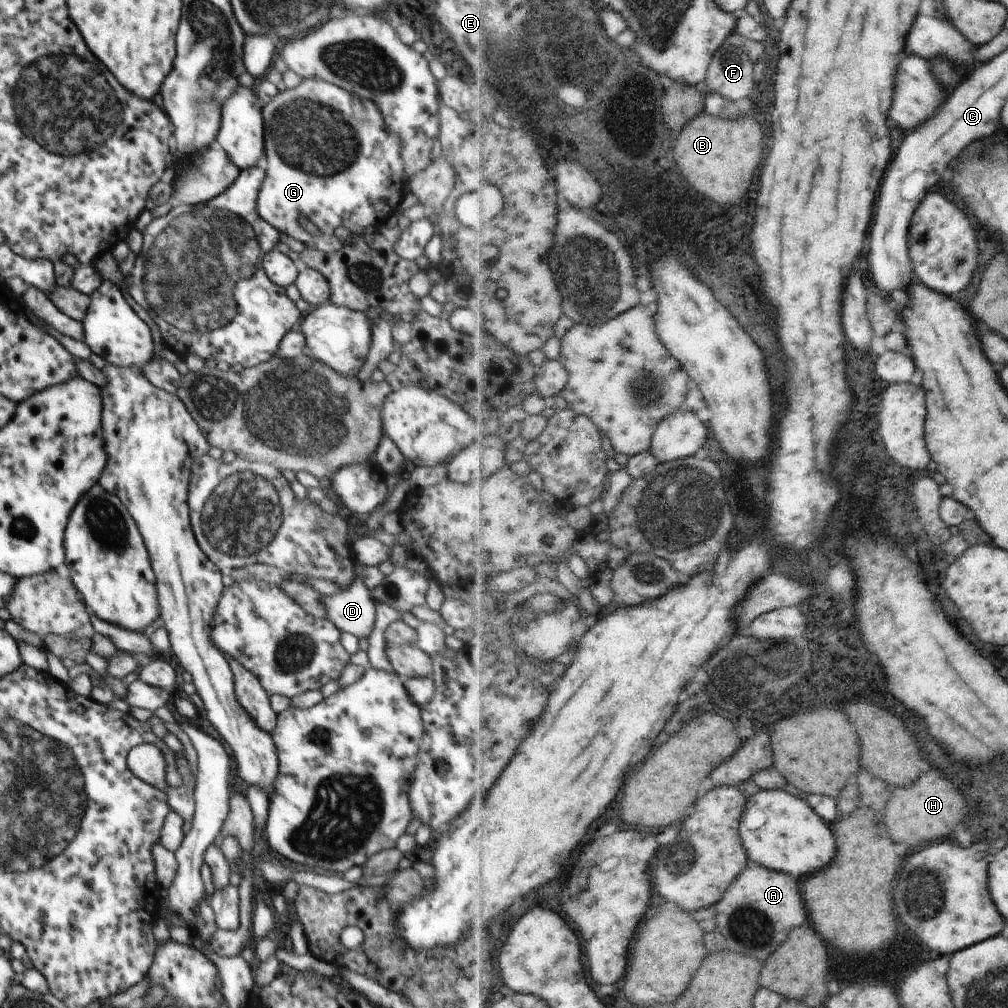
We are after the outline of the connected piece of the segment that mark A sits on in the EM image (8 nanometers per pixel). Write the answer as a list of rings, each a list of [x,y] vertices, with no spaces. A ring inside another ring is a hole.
[[[755,863],[748,865],[742,878],[730,886],[730,894],[726,894],[716,908],[718,929],[726,934],[728,946],[744,954],[754,954],[763,961],[785,945],[794,926],[802,926],[808,920],[807,906],[796,878]]]

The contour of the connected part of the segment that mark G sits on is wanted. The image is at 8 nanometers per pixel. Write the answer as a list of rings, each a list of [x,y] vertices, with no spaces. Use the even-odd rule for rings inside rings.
[[[303,78],[296,88],[278,92],[263,106],[265,139],[263,167],[265,169],[258,200],[258,214],[282,236],[303,242],[309,249],[331,253],[341,245],[334,230],[345,226],[352,235],[362,234],[369,226],[387,224],[398,213],[406,185],[401,142],[386,130],[384,117],[370,100],[346,92],[343,88],[318,80]],[[300,218],[308,218],[320,232],[310,234],[300,226]]]

